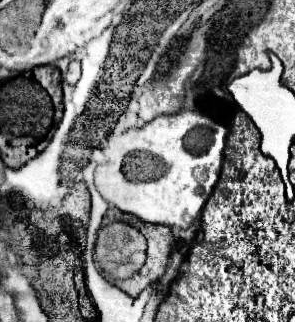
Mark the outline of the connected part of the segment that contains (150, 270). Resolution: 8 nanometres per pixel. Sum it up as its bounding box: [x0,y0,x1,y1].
[107,207,175,297]

